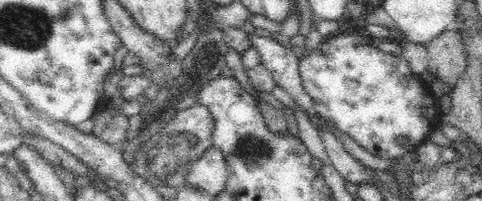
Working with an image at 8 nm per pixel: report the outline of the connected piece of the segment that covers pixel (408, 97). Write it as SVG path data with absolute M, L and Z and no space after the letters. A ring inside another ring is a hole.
M335 33L330 37L326 37L324 43L318 49L311 52L311 54L304 54L298 61L298 71L301 76L301 81L305 91L311 99L313 100L317 116L324 120L331 127L335 127L335 129L339 129L339 131L343 131L343 133L347 133L355 139L355 141L361 145L361 147L365 147L369 153L376 155L377 157L384 160L395 159L395 157L403 156L407 152L417 151L419 149L419 145L422 144L423 141L427 141L429 139L429 134L438 127L439 119L441 119L441 115L444 115L440 110L438 100L430 90L429 85L425 84L422 77L419 77L411 71L409 68L408 62L401 56L396 57L395 55L384 53L379 49L377 44L369 44L370 38L366 37L362 33L359 34L339 34ZM397 137L405 137L405 143L403 145L398 145L395 142Z

